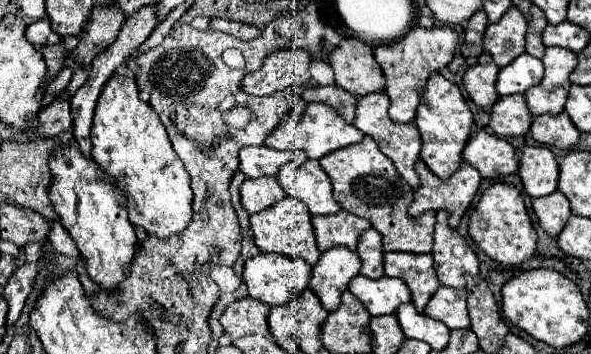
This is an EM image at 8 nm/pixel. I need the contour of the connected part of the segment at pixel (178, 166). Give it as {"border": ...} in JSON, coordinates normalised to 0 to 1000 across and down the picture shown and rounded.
{"border":[[[203,186],[173,254],[152,384],[159,412],[156,446],[206,525],[227,644],[237,638],[250,661],[281,678],[305,661],[321,633],[328,605],[321,497],[308,452],[298,441],[267,322],[234,277],[230,226],[217,186]]]}

